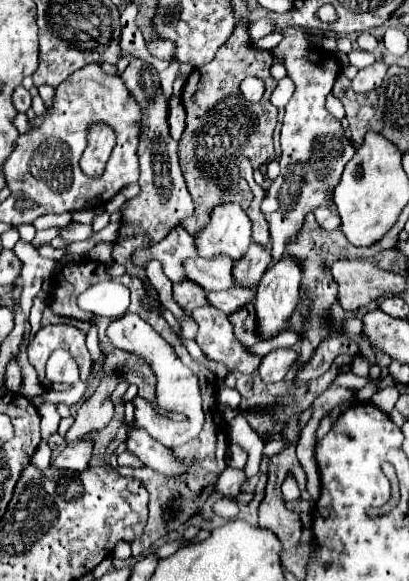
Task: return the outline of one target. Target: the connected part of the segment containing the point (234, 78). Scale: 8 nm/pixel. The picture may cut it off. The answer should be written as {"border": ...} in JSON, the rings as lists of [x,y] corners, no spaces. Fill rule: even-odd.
{"border":[[[240,20],[216,58],[188,76],[188,82],[182,92],[182,102],[186,106],[186,130],[180,138],[180,166],[188,184],[188,190],[194,200],[194,214],[182,220],[182,226],[192,236],[202,230],[208,222],[210,210],[218,204],[236,202],[244,210],[252,202],[252,192],[238,176],[238,162],[242,158],[250,158],[254,170],[258,170],[264,162],[274,158],[274,128],[278,110],[270,102],[270,94],[276,88],[276,80],[270,76],[270,66],[274,58],[270,51],[252,50],[248,44],[248,20]],[[246,76],[256,76],[264,80],[266,92],[258,104],[246,102],[240,94],[240,82]]]}

